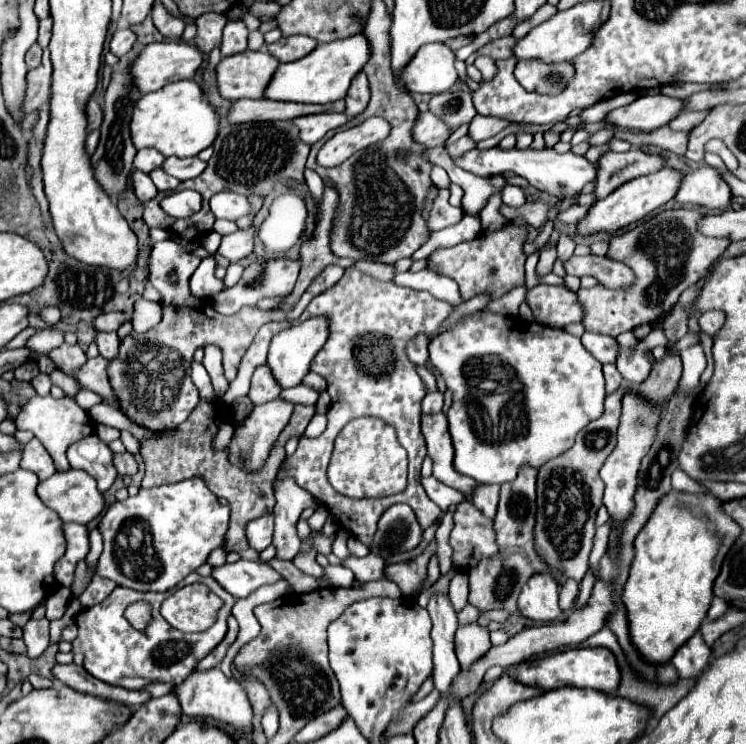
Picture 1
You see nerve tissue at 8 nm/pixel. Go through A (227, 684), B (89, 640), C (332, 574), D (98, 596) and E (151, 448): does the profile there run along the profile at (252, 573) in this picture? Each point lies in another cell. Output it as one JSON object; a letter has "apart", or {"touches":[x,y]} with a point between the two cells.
{"A":"apart","B":{"touches":[223,587]},"C":"apart","D":"apart","E":{"touches":[252,560]}}

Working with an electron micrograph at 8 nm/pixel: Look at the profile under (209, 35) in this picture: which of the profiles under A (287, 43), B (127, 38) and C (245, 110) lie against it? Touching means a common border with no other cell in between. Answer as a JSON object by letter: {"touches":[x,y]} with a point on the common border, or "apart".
{"A":"apart","B":"apart","C":"apart"}

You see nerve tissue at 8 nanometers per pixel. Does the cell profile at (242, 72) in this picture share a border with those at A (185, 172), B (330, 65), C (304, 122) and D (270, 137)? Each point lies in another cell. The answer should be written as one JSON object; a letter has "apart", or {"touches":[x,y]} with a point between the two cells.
{"A":"apart","B":{"touches":[270,80]},"C":"apart","D":"apart"}

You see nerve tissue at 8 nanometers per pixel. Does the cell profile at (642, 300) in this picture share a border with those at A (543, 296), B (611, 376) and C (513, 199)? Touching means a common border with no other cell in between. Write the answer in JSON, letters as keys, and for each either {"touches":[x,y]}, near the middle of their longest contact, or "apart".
{"A":{"touches":[582,306]},"B":"apart","C":"apart"}

